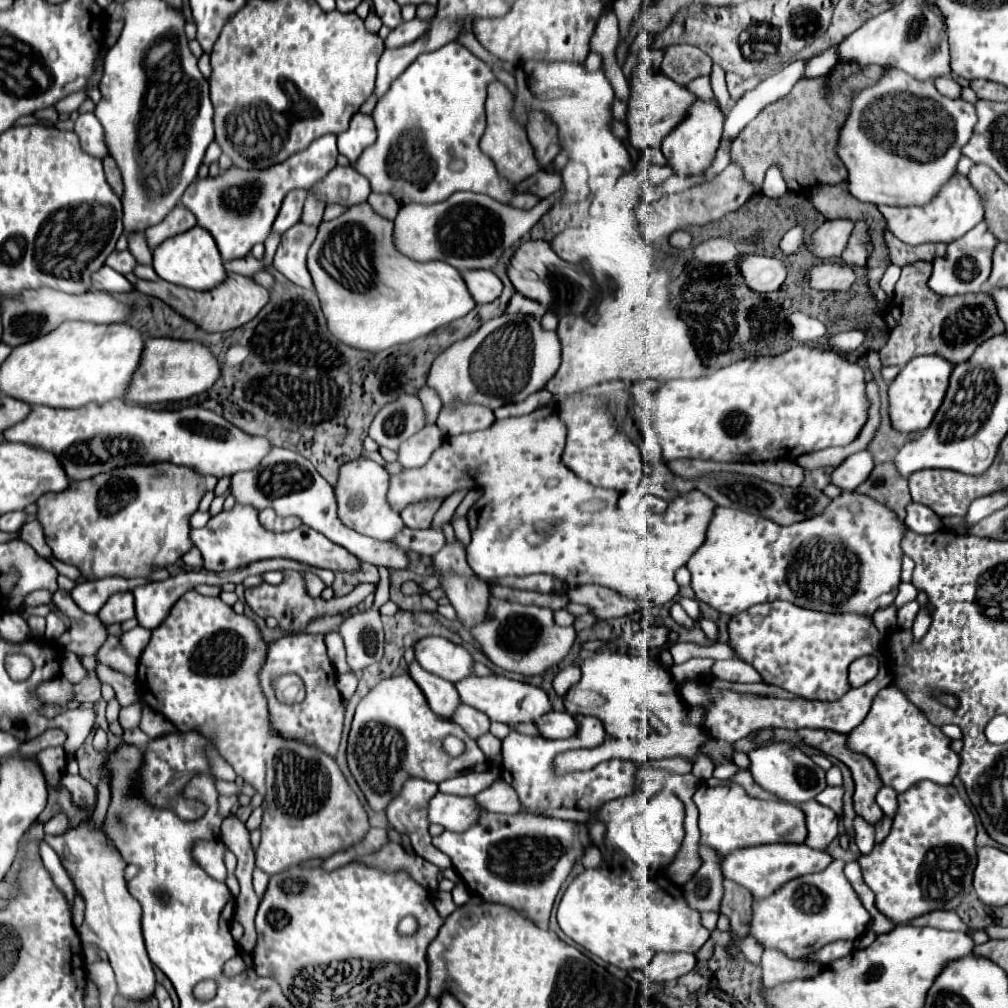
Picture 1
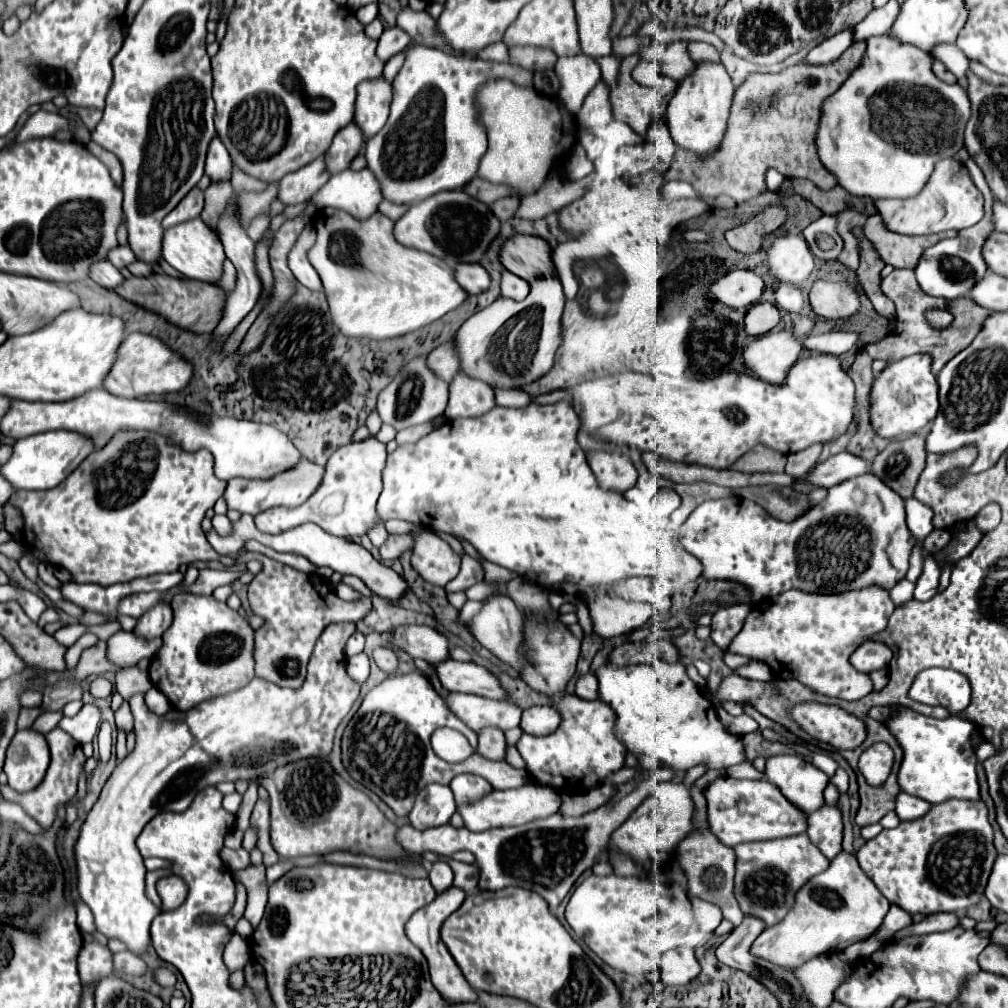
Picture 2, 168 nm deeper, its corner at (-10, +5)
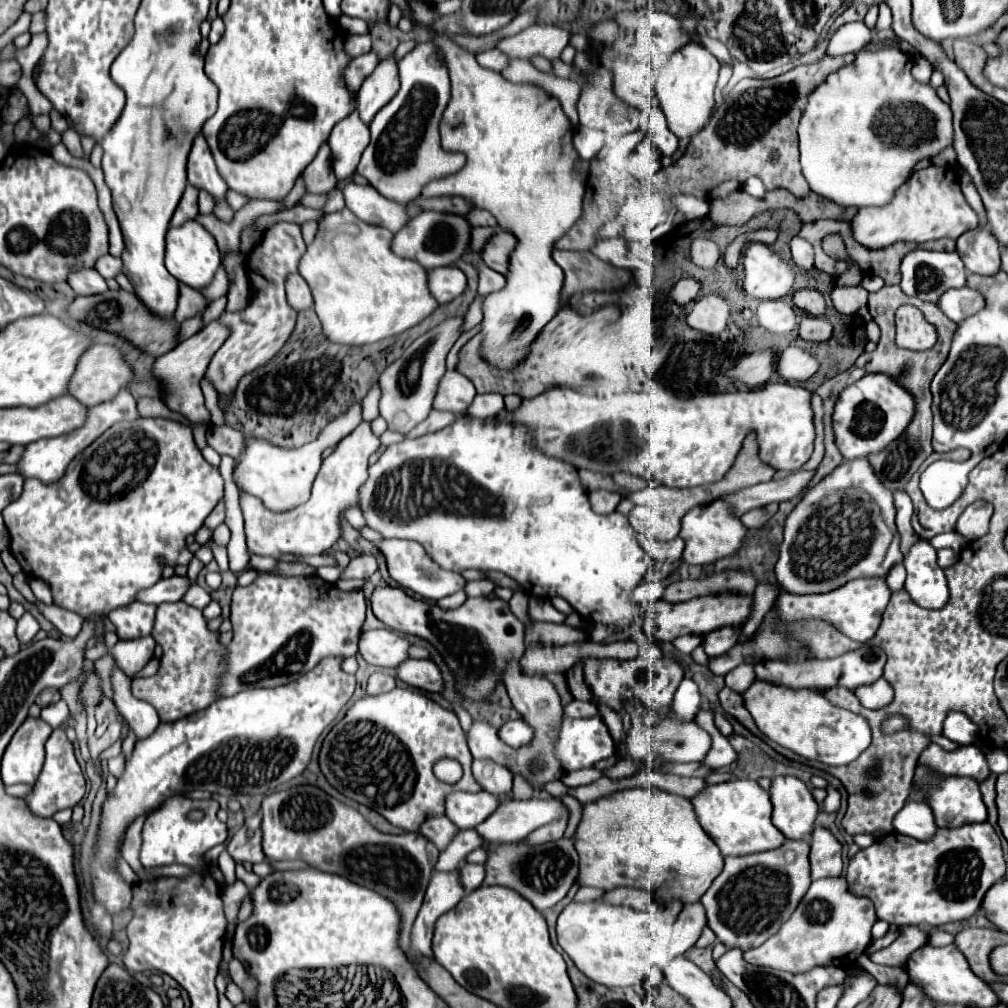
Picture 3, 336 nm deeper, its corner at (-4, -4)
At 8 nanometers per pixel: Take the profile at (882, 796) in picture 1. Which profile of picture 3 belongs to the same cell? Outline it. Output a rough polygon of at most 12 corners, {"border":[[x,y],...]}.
{"border":[[908,801],[892,819],[894,831],[930,839],[936,831],[926,803]]}

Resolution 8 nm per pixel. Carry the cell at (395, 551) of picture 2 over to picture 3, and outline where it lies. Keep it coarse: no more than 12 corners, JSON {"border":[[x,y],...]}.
{"border":[[376,557],[350,561],[340,579],[368,579],[378,569]]}

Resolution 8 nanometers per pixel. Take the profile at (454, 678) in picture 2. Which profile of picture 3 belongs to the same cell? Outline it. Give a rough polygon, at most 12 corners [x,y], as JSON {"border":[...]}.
{"border":[[408,659],[398,677],[422,691],[442,693],[444,677],[434,661]]}

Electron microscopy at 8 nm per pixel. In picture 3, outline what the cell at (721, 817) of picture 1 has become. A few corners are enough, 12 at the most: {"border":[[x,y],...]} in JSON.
{"border":[[756,781],[692,799],[724,857],[776,849],[770,795]]}

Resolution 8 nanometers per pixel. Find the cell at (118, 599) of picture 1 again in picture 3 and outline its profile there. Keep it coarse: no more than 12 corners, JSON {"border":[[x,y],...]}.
{"border":[[130,603],[110,611],[120,639],[150,635],[156,605]]}

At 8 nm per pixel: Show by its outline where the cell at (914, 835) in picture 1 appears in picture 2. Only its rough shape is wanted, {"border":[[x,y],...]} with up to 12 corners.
{"border":[[948,800],[858,852],[908,914],[976,906],[998,856],[984,802]]}

